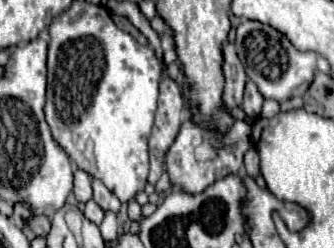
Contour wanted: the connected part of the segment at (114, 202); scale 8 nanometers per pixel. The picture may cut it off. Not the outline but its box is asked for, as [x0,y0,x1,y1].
[91,178,121,212]

